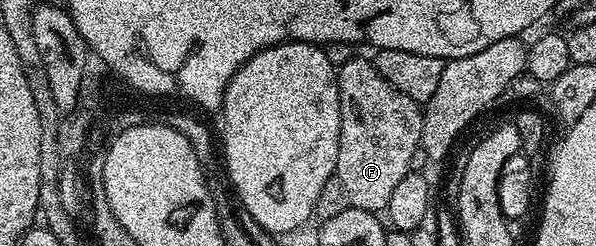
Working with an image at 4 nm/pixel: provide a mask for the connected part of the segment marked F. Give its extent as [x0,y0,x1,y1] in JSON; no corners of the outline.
[336,58,423,211]

